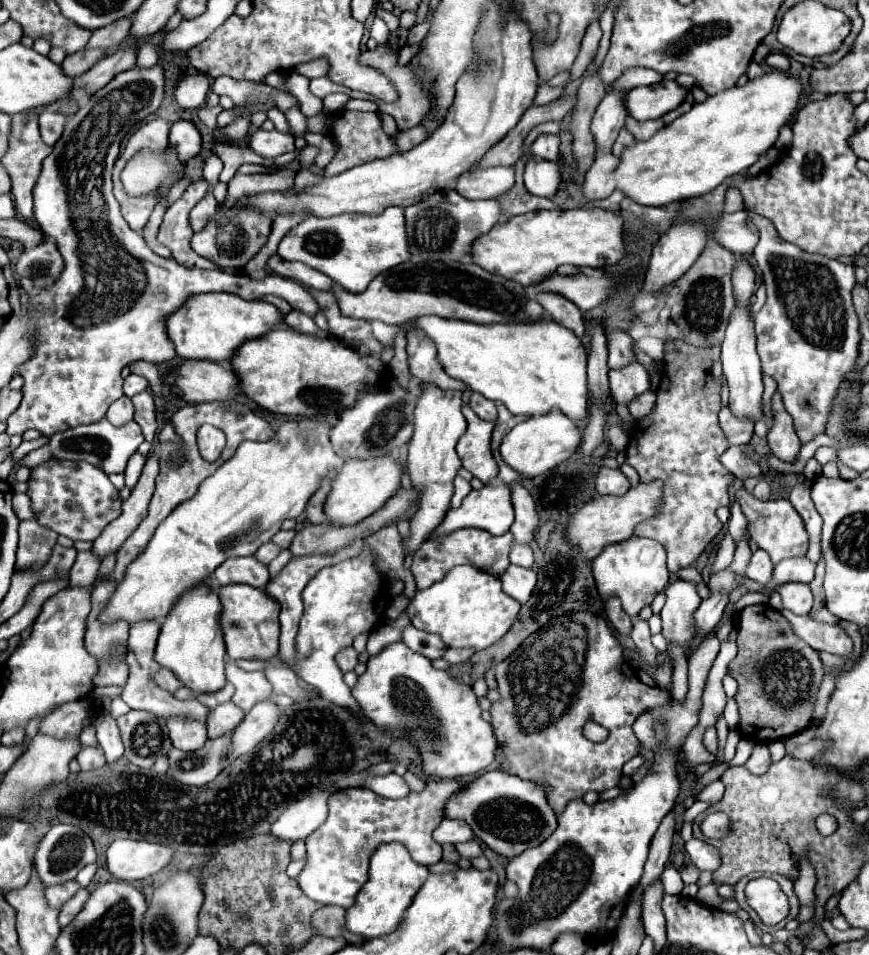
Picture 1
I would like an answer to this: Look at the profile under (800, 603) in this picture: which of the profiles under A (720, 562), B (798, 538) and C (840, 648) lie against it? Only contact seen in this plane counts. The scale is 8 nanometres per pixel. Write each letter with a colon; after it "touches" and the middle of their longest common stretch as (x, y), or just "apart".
A: apart
B: apart
C: touches (794, 612)

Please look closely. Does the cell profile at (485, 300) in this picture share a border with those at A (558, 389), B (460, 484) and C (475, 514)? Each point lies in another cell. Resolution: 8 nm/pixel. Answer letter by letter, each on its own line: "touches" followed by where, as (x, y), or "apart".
A: touches (477, 322)
B: apart
C: apart

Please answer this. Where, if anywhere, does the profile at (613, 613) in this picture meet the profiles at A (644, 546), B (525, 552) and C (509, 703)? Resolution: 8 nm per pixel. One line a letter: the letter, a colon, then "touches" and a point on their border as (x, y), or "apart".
A: touches (621, 604)
B: apart
C: touches (611, 626)

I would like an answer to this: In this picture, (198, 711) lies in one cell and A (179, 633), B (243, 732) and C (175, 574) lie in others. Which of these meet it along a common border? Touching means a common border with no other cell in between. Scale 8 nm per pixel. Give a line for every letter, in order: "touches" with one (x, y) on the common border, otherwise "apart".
A: touches (156, 646)
B: apart
C: touches (145, 621)

